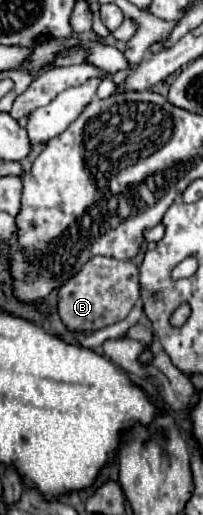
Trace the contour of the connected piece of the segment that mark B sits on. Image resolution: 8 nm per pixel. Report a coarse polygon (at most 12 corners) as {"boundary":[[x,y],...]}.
{"boundary":[[94,256],[58,288],[68,330],[124,320],[138,298],[132,260]]}

